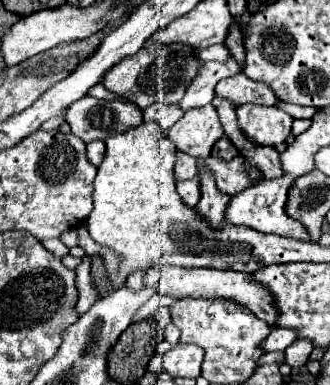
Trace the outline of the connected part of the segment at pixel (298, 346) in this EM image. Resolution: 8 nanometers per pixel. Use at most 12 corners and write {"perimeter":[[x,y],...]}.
{"perimeter":[[296,340],[285,350],[292,368],[305,365],[313,350],[309,340]]}

